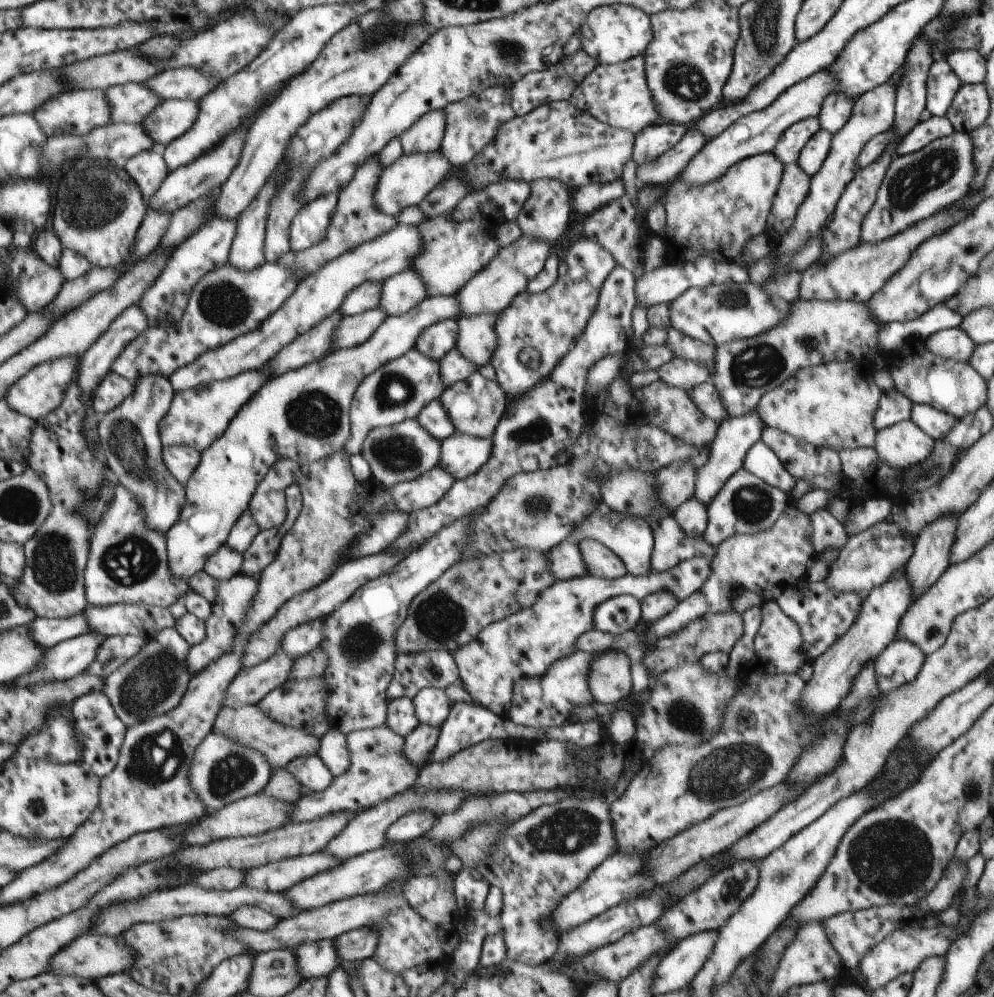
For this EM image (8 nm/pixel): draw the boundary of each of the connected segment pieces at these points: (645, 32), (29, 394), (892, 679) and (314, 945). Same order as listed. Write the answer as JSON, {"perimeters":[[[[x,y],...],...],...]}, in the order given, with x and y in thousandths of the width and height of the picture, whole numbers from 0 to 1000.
{"perimeters":[[[[630,4],[601,7],[584,22],[581,37],[587,49],[601,65],[614,65],[648,54],[656,39],[654,17],[642,8]]],[[[65,358],[36,367],[10,389],[6,400],[11,409],[33,421],[44,420],[63,405],[67,390],[74,381],[76,365],[77,358]]],[[[910,641],[897,642],[879,662],[884,694],[891,695],[916,684],[931,661],[932,656],[918,644]]],[[[339,942],[308,945],[295,952],[299,956],[306,983],[313,980],[331,980],[334,975],[344,969],[337,943]]]]}

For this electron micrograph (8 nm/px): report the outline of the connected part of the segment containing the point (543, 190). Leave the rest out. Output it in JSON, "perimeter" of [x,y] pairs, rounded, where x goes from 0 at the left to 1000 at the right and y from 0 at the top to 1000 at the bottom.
{"perimeter":[[[538,180],[531,186],[533,187],[531,199],[528,200],[520,219],[518,219],[523,237],[528,236],[546,243],[556,244],[568,233],[568,227],[572,221],[572,211],[574,211],[574,191],[569,185],[564,185],[561,181],[556,180]]]}

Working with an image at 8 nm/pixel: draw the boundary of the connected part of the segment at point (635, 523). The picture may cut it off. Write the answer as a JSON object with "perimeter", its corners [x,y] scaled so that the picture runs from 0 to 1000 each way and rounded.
{"perimeter":[[[603,504],[598,507],[598,512],[590,521],[575,531],[572,541],[579,545],[585,541],[597,541],[604,544],[625,562],[631,577],[648,579],[655,575],[654,558],[658,540],[656,531],[649,522],[643,519],[625,518]]]}

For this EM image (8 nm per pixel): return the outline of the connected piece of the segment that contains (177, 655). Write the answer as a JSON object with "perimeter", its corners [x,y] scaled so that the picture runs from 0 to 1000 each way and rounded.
{"perimeter":[[[164,631],[156,641],[147,642],[141,656],[106,679],[106,693],[118,716],[129,729],[173,713],[185,701],[192,684],[189,656],[193,648],[177,631]]]}

